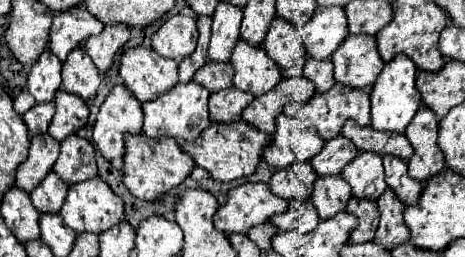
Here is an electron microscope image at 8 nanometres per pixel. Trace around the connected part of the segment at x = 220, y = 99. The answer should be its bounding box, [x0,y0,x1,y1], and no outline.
[209,87,253,123]

